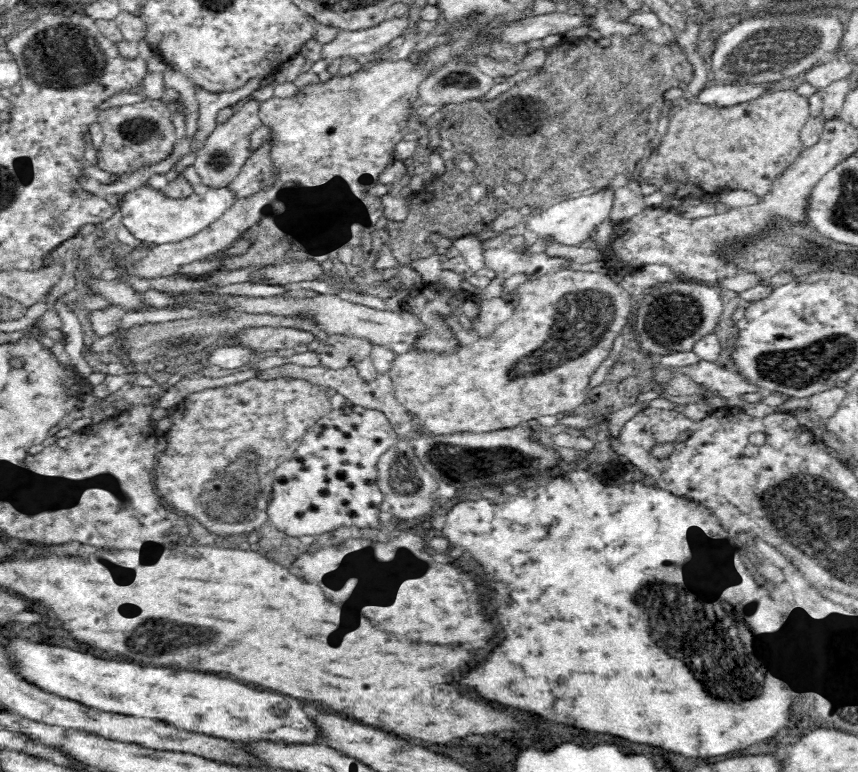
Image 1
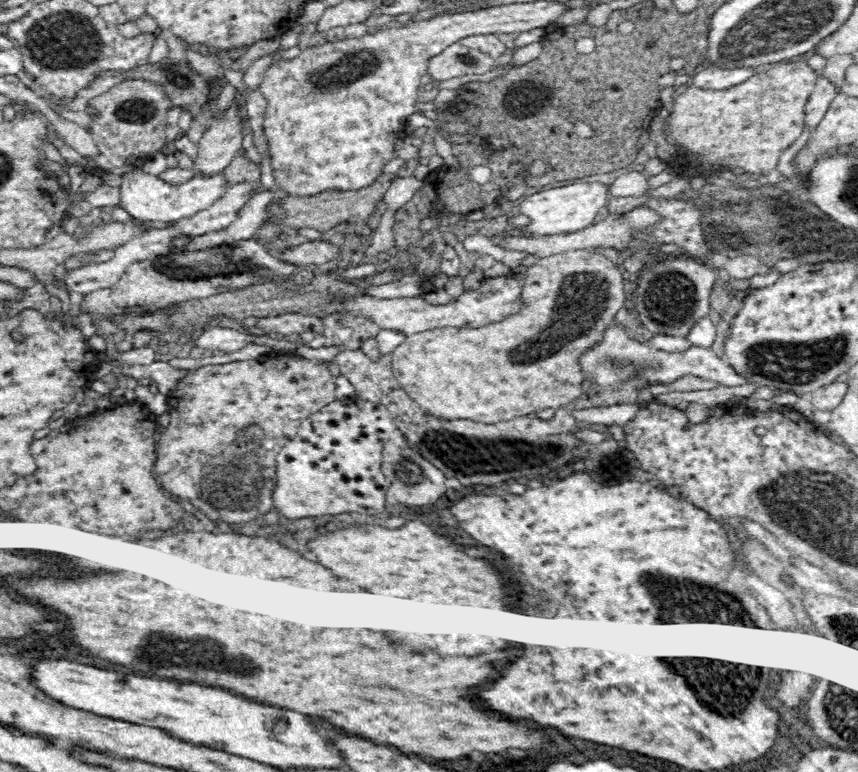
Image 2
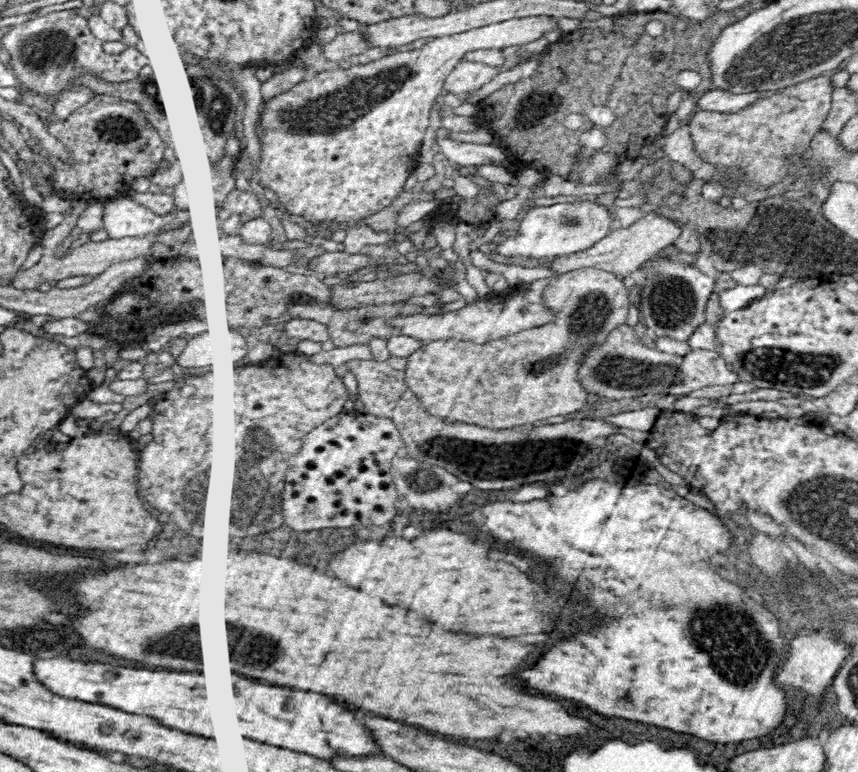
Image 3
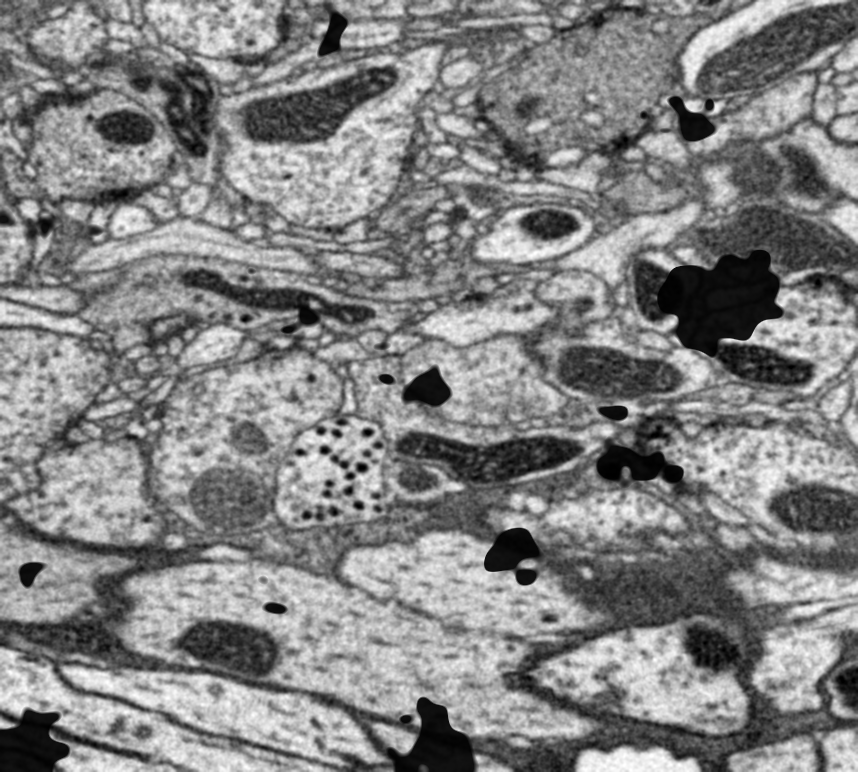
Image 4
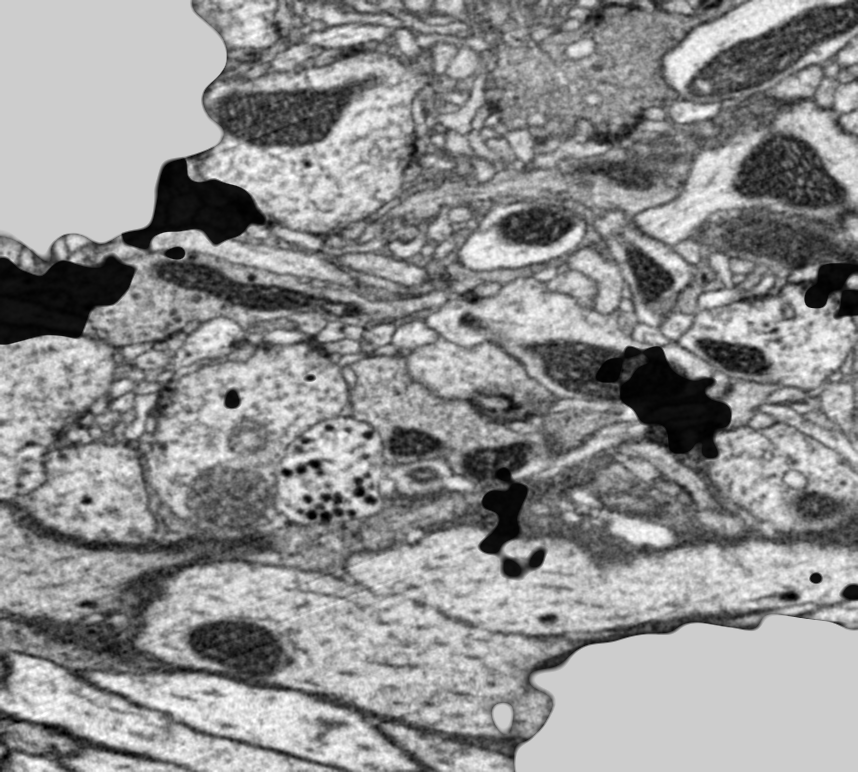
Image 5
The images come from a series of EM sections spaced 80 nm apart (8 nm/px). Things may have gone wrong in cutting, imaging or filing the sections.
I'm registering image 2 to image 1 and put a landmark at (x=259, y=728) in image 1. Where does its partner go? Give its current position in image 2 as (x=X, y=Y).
(x=257, y=743)

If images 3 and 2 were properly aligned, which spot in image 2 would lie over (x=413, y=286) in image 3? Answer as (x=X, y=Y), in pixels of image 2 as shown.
(x=404, y=272)

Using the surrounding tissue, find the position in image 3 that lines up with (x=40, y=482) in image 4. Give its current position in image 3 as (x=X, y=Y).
(x=25, y=484)

